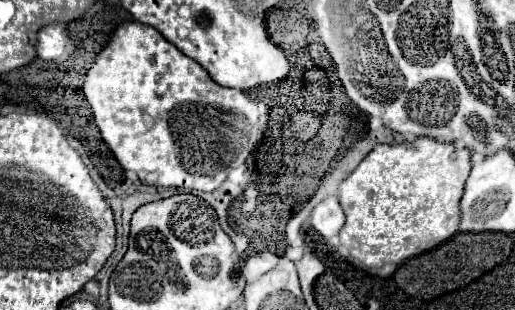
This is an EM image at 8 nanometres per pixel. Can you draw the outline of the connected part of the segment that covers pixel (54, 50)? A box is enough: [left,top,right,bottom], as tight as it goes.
[36,24,70,60]

